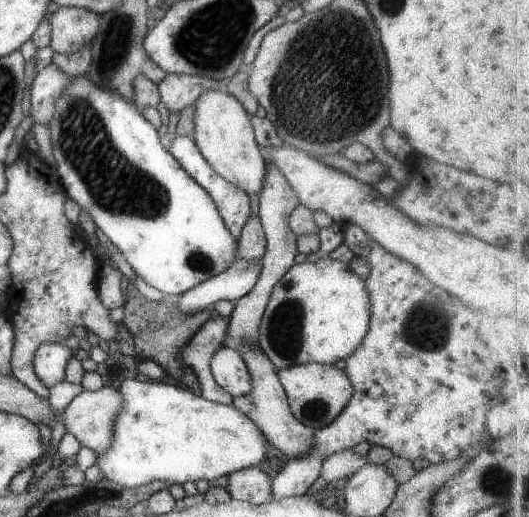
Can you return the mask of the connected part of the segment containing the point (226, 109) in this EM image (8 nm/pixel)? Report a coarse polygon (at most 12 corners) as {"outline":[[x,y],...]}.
{"outline":[[223,89],[193,105],[191,138],[248,196],[266,172],[250,115]]}

